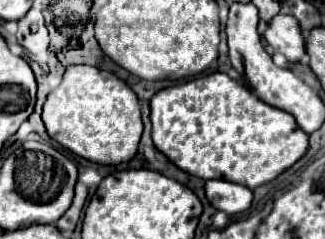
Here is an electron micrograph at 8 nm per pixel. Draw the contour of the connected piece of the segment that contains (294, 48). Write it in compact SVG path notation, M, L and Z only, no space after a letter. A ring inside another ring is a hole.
M276 16L274 20L270 20L264 38L276 52L282 52L288 62L298 62L306 52L298 20L290 16Z

